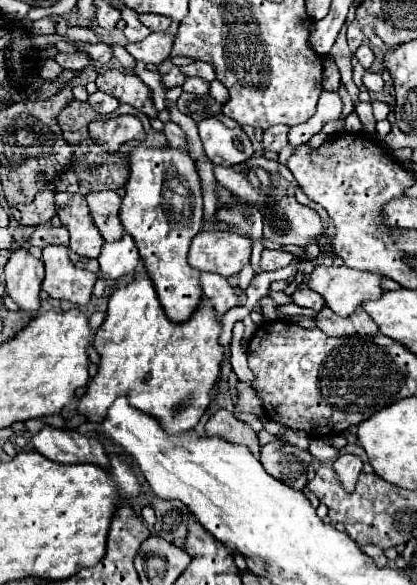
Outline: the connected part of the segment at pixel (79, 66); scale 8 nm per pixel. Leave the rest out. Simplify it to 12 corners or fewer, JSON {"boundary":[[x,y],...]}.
{"boundary":[[84,52],[62,54],[56,60],[62,68],[82,72],[92,64]]}

